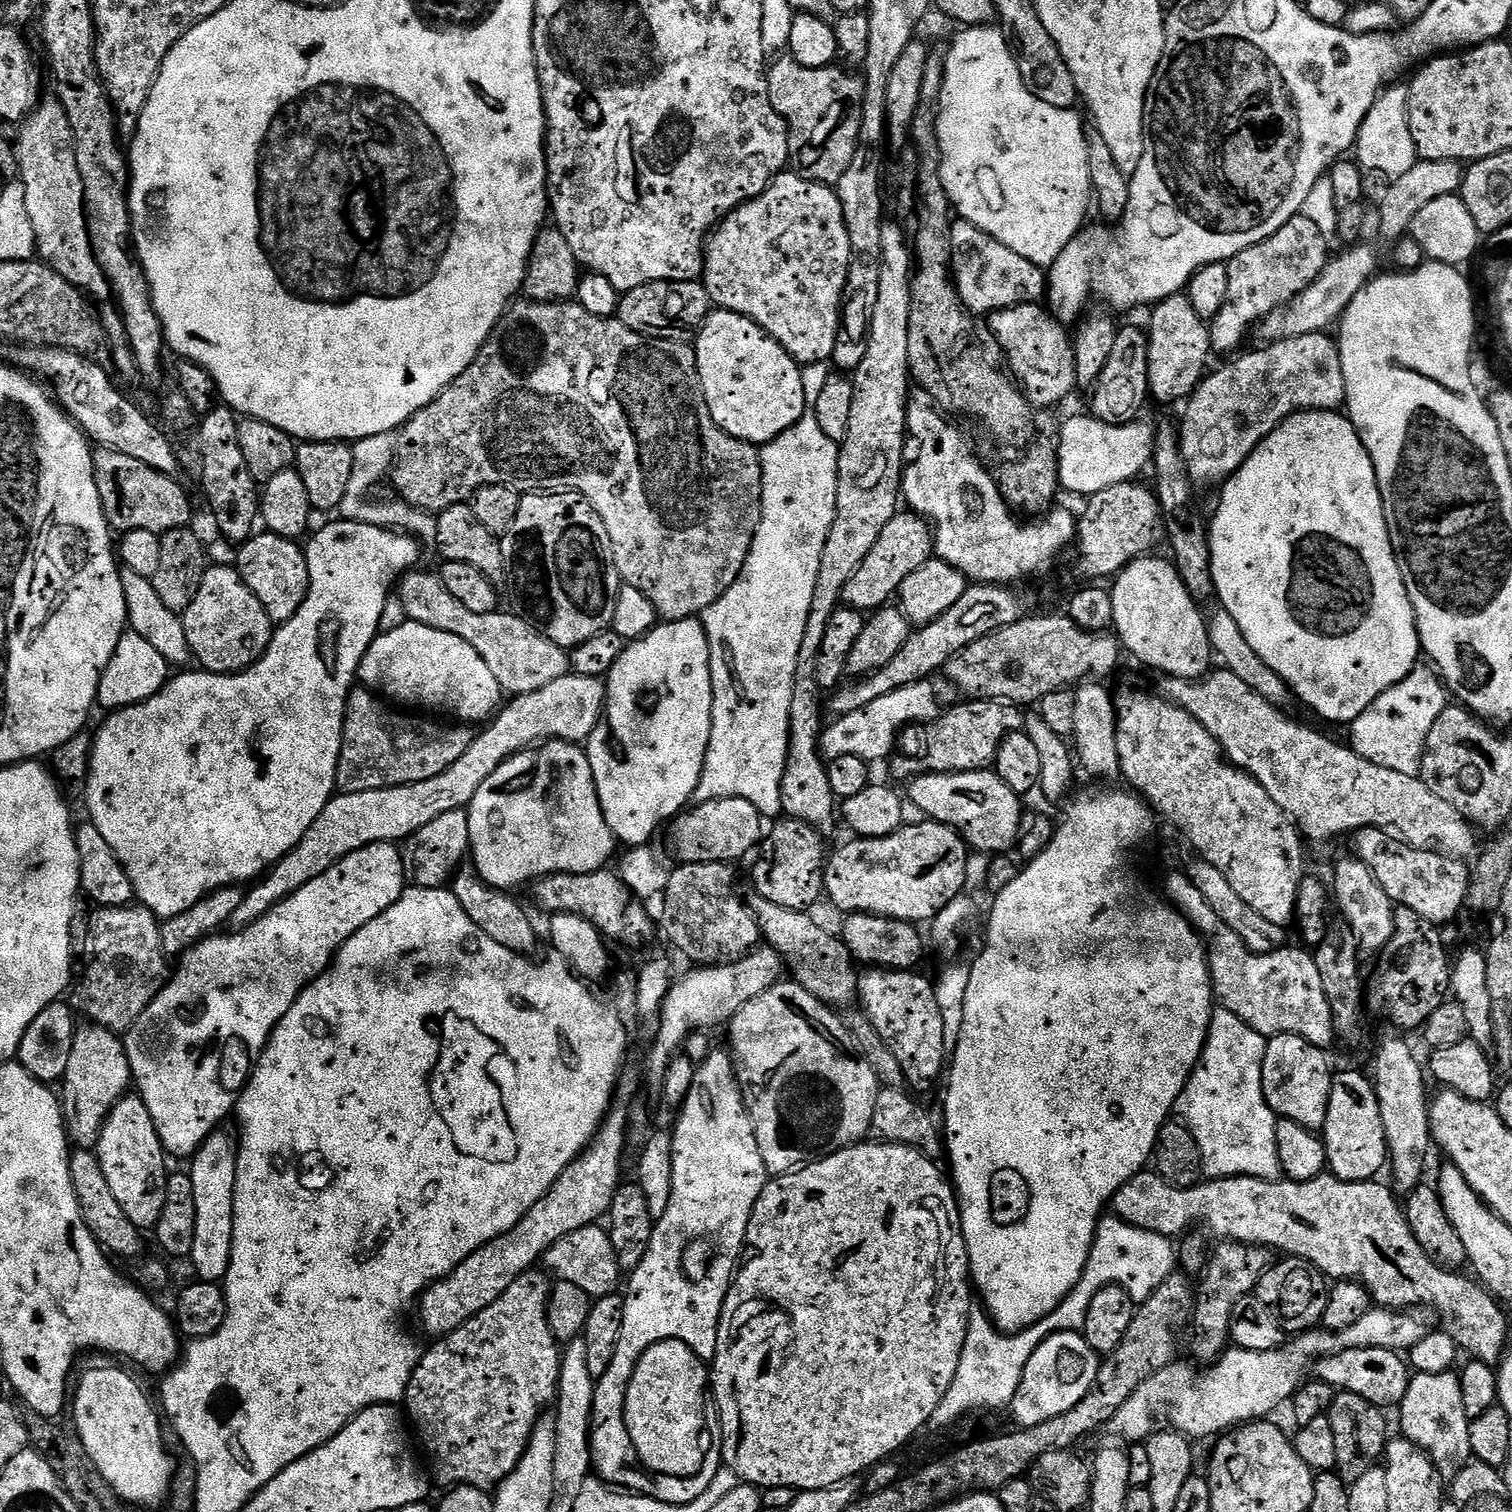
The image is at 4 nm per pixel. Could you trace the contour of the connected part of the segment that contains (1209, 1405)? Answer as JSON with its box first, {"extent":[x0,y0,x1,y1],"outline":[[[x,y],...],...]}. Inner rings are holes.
{"extent":[1106,1306,1429,1442],"outline":[[[1374,1306],[1362,1314],[1354,1326],[1346,1326],[1341,1332],[1309,1330],[1299,1333],[1293,1344],[1285,1342],[1279,1348],[1265,1352],[1229,1347],[1205,1367],[1208,1368],[1205,1372],[1199,1372],[1195,1363],[1173,1362],[1158,1370],[1158,1374],[1146,1378],[1106,1428],[1120,1440],[1144,1442],[1159,1425],[1156,1423],[1164,1419],[1168,1423],[1165,1425],[1189,1438],[1216,1438],[1241,1424],[1271,1417],[1271,1412],[1283,1404],[1285,1407],[1320,1357],[1351,1348],[1381,1348],[1404,1354],[1422,1342],[1429,1331],[1429,1325],[1424,1325],[1411,1311]]]}

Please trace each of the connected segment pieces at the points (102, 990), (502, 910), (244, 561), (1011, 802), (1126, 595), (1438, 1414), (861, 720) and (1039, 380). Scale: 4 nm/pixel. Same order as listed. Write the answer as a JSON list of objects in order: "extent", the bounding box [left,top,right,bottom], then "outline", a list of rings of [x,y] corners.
[{"extent":[84,906,166,1034],"outline":[[[143,906],[100,908],[97,913],[96,920],[94,916],[91,921],[90,959],[84,972],[84,996],[88,999],[84,1008],[89,1021],[123,1034],[138,1022],[142,1010],[166,983],[161,921]]]},{"extent":[450,866,536,954],"outline":[[[472,866],[461,867],[456,872],[451,879],[450,890],[456,895],[462,910],[466,910],[474,926],[478,926],[482,934],[494,938],[498,946],[506,946],[506,950],[514,950],[521,954],[535,953],[536,928],[532,925],[527,910],[512,897],[515,895],[511,891],[490,886]]]},{"extent":[234,530,310,626],"outline":[[[267,530],[261,533],[261,536],[249,536],[239,545],[240,553],[236,556],[234,567],[242,582],[250,586],[254,598],[262,602],[262,610],[266,610],[273,625],[279,626],[290,622],[307,598],[310,570],[307,569],[305,549],[296,540],[287,540],[285,536]]]},{"extent":[907,770,1022,854],"outline":[[[985,770],[982,772],[926,772],[922,776],[915,777],[907,785],[908,796],[907,799],[910,801],[912,799],[912,804],[921,812],[921,817],[927,818],[929,820],[935,820],[937,824],[945,824],[950,826],[955,830],[955,832],[960,833],[960,837],[968,843],[969,849],[975,850],[980,854],[993,854],[992,852],[1008,852],[1013,851],[1016,848],[1016,839],[1018,838],[1018,826],[1020,825],[1020,817],[1022,815],[1022,807],[1020,808],[1020,800],[1022,800],[1021,793],[1010,790],[1010,786],[1006,786],[1002,782],[1002,778],[996,776],[995,771]]]},{"extent":[1110,554,1213,680],"outline":[[[1149,554],[1131,560],[1116,573],[1110,591],[1114,602],[1112,628],[1127,655],[1129,652],[1138,663],[1165,672],[1163,675],[1173,680],[1199,680],[1213,667],[1205,613],[1200,613],[1201,605],[1186,590],[1171,559],[1159,560],[1156,554]]]},{"extent":[1398,1370,1473,1482],"outline":[[[1449,1370],[1442,1374],[1416,1372],[1409,1379],[1406,1398],[1398,1406],[1403,1439],[1416,1444],[1430,1458],[1441,1480],[1450,1482],[1473,1459],[1470,1450],[1470,1421],[1462,1403],[1459,1375]]]},{"extent":[820,679,942,762],"outline":[[[926,679],[910,686],[902,686],[902,690],[886,694],[886,698],[874,698],[870,706],[862,706],[862,710],[854,710],[854,714],[833,719],[833,724],[823,729],[820,738],[820,750],[825,761],[843,758],[845,754],[854,754],[869,762],[884,759],[887,761],[893,755],[892,747],[896,744],[896,735],[907,724],[918,723],[917,725],[923,726],[942,715],[940,692],[932,683],[931,679]]]},{"extent":[987,303,1077,409],"outline":[[[1043,303],[1003,308],[991,313],[987,320],[987,331],[1000,344],[1011,375],[1033,409],[1052,408],[1077,391],[1073,337]]]}]

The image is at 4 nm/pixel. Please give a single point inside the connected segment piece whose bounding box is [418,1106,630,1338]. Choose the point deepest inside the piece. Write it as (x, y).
(582, 1195)

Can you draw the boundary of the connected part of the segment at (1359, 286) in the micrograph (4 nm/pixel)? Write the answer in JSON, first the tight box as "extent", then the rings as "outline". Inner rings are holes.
{"extent":[1258,243,1377,341],"outline":[[[1357,243],[1348,246],[1341,256],[1333,255],[1328,265],[1322,270],[1320,277],[1309,288],[1302,290],[1279,312],[1272,312],[1259,325],[1258,332],[1265,337],[1265,341],[1298,338],[1302,334],[1314,334],[1331,329],[1343,316],[1344,311],[1354,302],[1354,294],[1362,290],[1377,275],[1376,252],[1371,243]],[[1356,247],[1357,248],[1352,248]]]}

